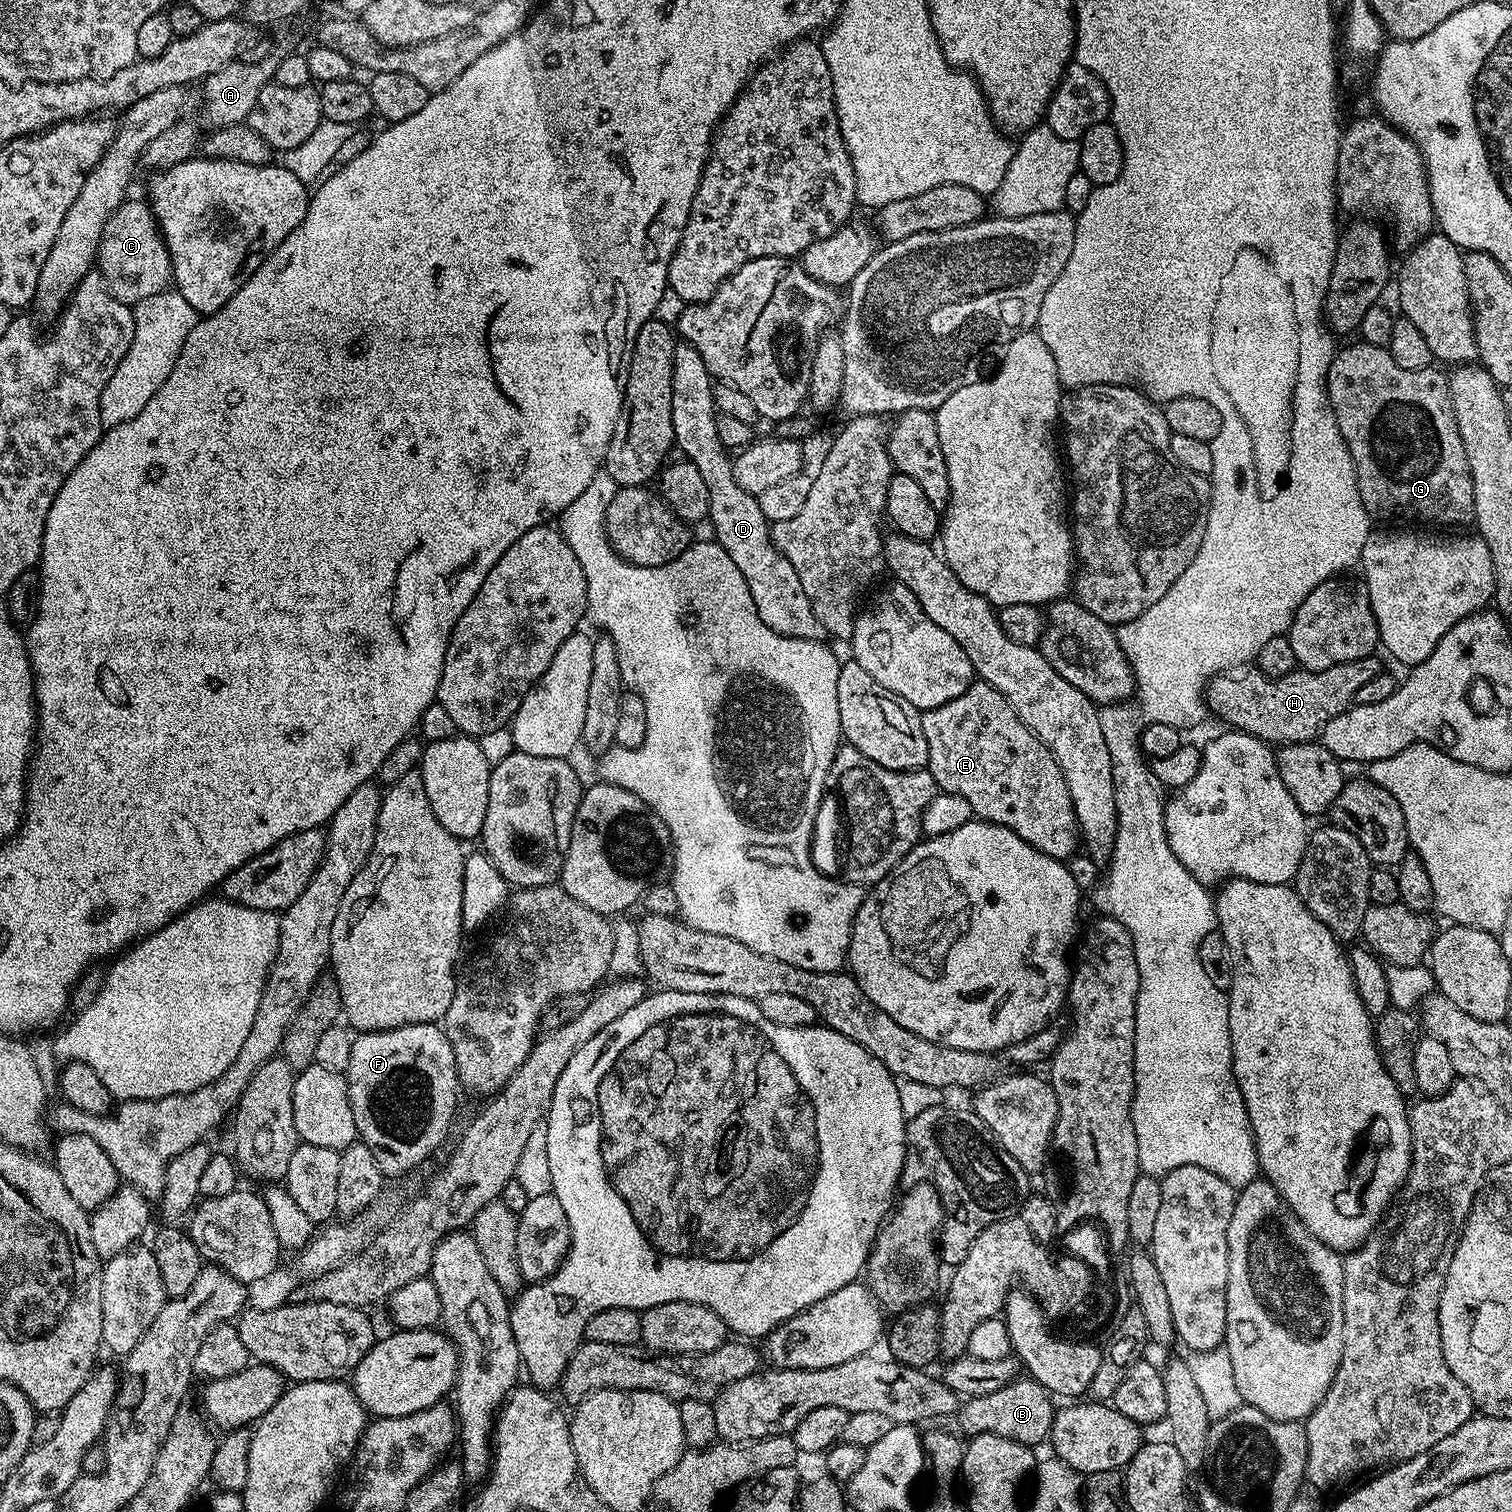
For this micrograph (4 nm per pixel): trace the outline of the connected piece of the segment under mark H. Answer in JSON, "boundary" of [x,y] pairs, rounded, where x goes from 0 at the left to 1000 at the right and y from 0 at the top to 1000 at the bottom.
{"boundary":[[[908,433],[903,435],[896,435],[896,438],[888,438],[885,440],[880,440],[880,443],[874,444],[858,443],[847,447],[845,450],[841,450],[837,446],[835,446],[830,440],[815,442],[800,450],[798,456],[798,468],[801,473],[802,471],[806,476],[810,476],[812,478],[810,479],[813,482],[831,487],[839,493],[864,492],[870,490],[881,475],[891,471],[897,462],[898,456],[903,454],[903,451],[906,451],[913,445],[914,439],[911,435],[912,433]]]}

